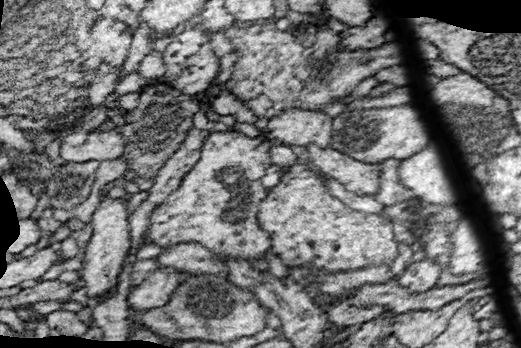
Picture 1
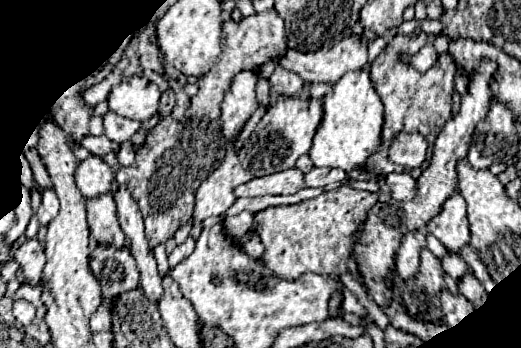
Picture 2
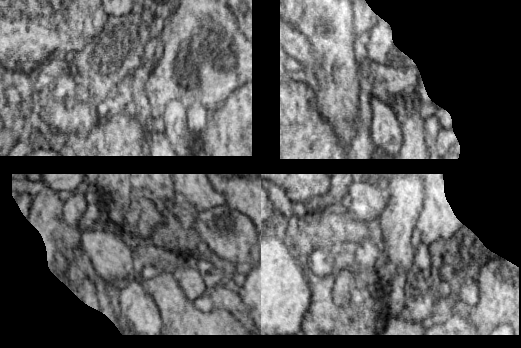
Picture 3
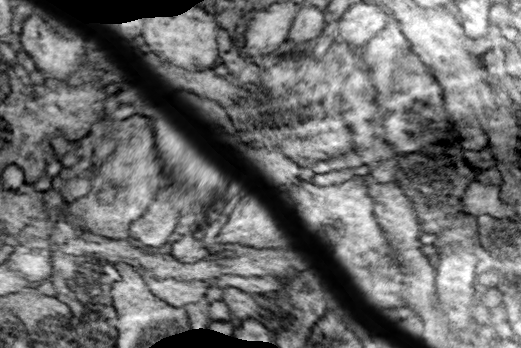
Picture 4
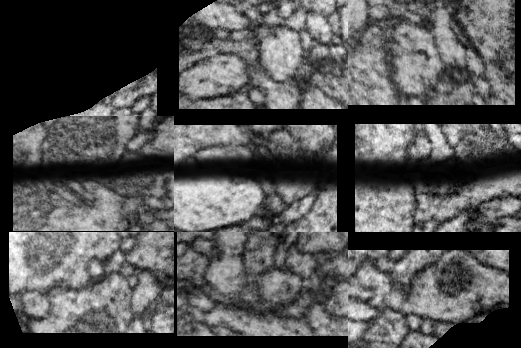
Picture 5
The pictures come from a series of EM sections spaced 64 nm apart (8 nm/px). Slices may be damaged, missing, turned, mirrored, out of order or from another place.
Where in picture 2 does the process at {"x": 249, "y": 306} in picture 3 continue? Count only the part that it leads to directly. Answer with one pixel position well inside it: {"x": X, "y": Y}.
{"x": 348, "y": 139}

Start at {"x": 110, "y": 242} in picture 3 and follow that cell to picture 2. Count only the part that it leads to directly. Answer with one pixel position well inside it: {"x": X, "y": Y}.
{"x": 136, "y": 97}

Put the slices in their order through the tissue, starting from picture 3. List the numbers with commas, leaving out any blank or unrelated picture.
3, 5, 1, 4, 2

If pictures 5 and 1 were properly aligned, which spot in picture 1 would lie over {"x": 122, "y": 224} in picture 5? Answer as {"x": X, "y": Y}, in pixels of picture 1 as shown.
{"x": 509, "y": 204}

